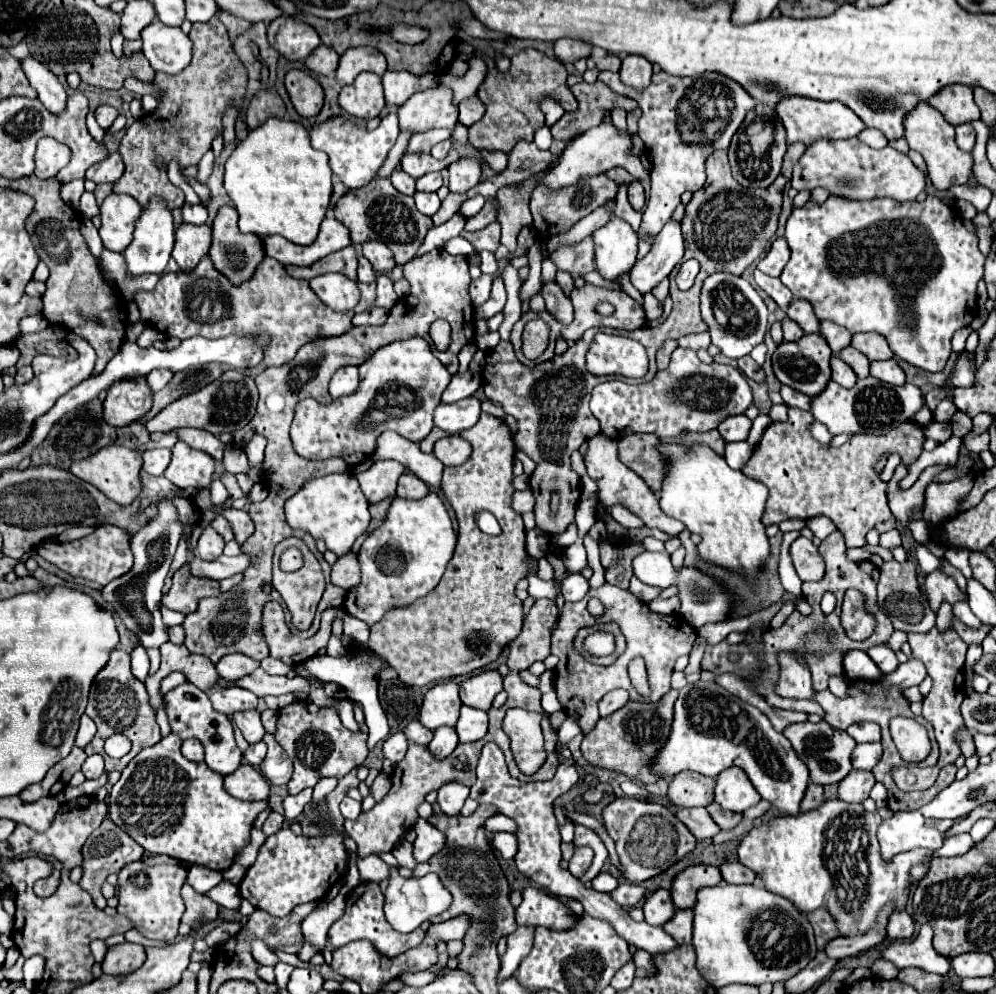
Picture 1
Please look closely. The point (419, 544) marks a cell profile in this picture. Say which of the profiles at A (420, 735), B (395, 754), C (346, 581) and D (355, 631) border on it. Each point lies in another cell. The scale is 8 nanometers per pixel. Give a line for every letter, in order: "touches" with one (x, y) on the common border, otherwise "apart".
A: apart
B: apart
C: touches (360, 573)
D: touches (355, 617)

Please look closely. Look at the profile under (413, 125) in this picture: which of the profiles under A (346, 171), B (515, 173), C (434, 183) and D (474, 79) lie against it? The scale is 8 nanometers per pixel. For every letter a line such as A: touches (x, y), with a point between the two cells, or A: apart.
A: touches (398, 121)
B: apart
C: apart
D: touches (451, 94)

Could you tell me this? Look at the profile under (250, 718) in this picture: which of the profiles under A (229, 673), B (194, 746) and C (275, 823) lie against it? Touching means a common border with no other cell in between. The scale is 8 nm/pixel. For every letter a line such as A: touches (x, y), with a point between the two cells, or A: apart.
A: apart
B: apart
C: apart

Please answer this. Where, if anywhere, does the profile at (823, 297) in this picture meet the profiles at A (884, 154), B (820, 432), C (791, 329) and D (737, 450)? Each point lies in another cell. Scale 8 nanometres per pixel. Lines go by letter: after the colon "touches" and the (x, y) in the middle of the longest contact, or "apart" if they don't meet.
A: touches (872, 199)
B: apart
C: apart
D: apart

